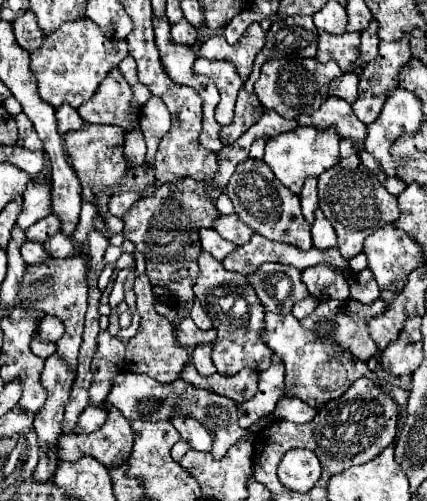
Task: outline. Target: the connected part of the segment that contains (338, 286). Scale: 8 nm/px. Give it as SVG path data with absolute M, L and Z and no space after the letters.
M318 264L302 270L302 280L308 286L308 292L320 302L330 298L338 298L338 300L350 298L344 272L340 272L340 268L334 268L330 264Z

